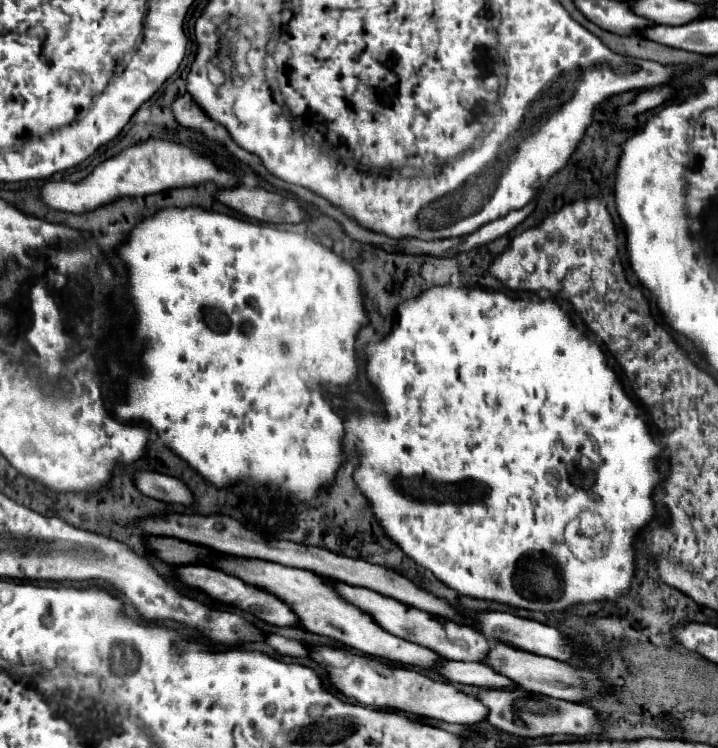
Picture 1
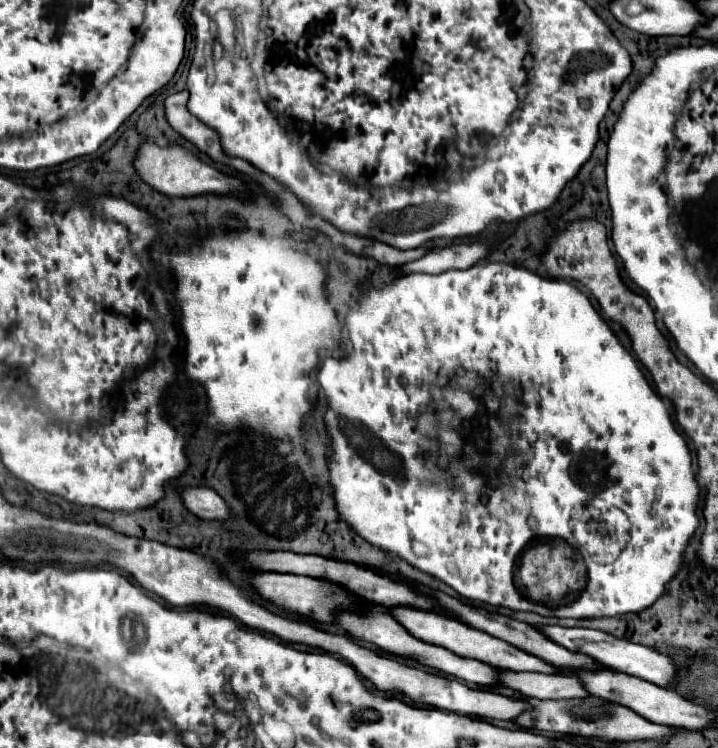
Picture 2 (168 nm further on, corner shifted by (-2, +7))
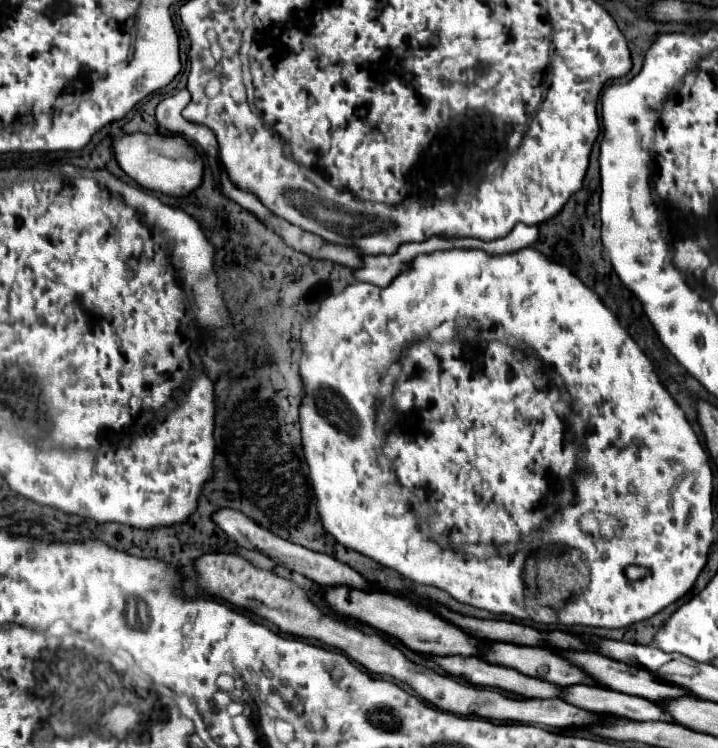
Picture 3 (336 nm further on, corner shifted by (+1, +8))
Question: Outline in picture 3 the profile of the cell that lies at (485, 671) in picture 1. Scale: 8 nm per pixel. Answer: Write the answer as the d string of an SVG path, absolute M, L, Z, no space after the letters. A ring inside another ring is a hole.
M567 686L563 688L563 698L571 704L577 704L579 708L587 708L599 714L613 714L633 722L675 722L675 718L655 702L643 700L639 696L629 696L605 686Z

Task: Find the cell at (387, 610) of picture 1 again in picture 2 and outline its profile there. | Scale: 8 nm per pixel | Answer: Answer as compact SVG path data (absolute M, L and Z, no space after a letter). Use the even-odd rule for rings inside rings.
M406 605L406 609L390 609L392 617L402 623L414 637L418 637L420 641L432 643L432 645L442 645L446 649L450 649L452 653L460 655L460 657L470 657L470 659L478 659L482 663L494 665L494 667L504 667L504 669L512 669L512 671L536 671L536 673L556 673L556 669L552 665L548 665L546 661L514 647L508 645L506 641L500 641L496 637L490 637L488 633L482 633L458 619L446 617L442 613L430 613L430 609L410 609L410 605Z

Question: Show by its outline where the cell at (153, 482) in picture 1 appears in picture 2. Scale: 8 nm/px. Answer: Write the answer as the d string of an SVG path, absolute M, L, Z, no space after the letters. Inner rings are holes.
M182 487L180 489L184 507L200 519L226 519L230 509L224 499L210 487Z

